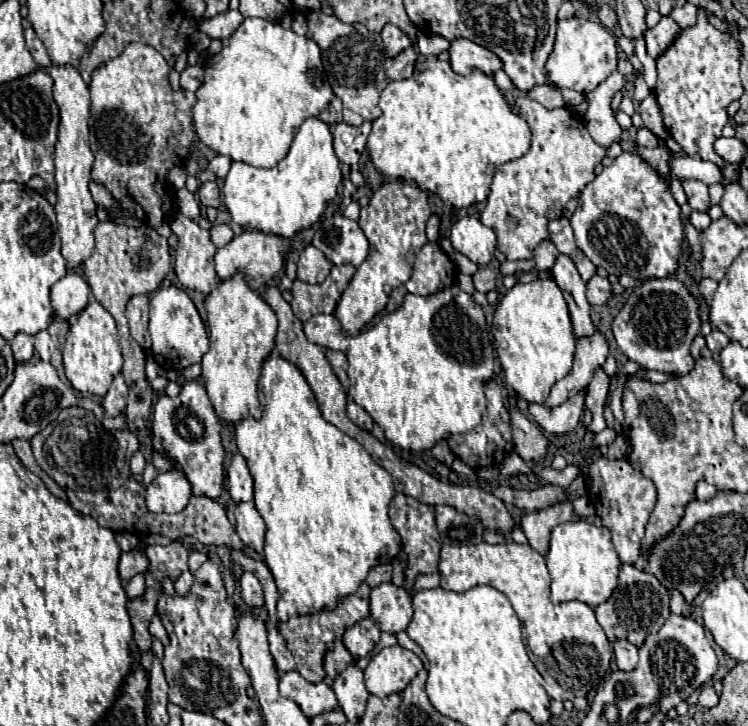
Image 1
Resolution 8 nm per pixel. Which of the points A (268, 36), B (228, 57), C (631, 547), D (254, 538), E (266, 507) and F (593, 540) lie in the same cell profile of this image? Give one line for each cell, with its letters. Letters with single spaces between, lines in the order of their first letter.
A B
C
D
E
F

